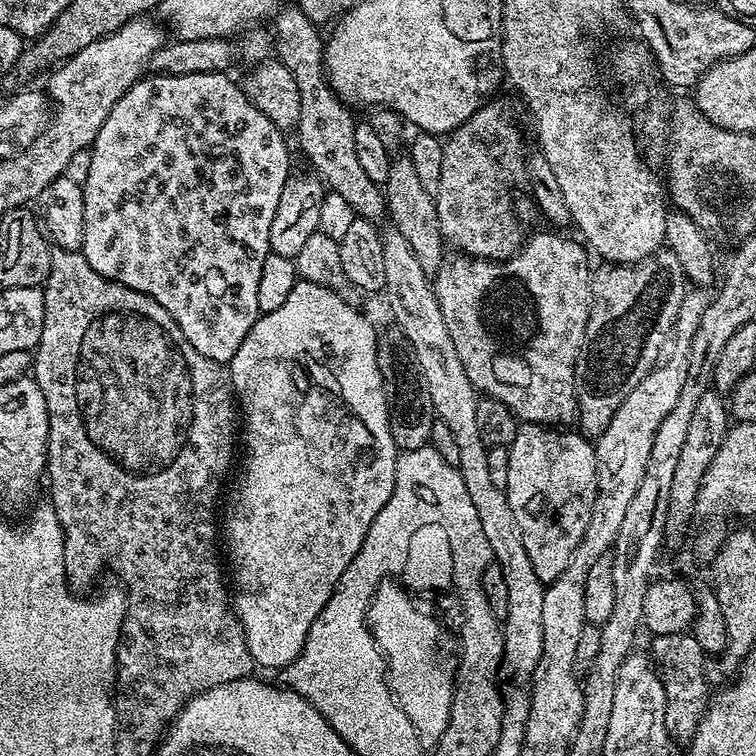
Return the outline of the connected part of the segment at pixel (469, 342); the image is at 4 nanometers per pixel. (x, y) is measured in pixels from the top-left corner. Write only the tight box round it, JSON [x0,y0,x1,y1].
[431,231,592,426]

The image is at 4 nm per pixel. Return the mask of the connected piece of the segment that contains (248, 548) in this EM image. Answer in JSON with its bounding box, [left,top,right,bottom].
[222,279,398,670]

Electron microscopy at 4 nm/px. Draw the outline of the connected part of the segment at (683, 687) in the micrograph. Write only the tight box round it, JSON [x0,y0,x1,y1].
[650,632,710,746]

